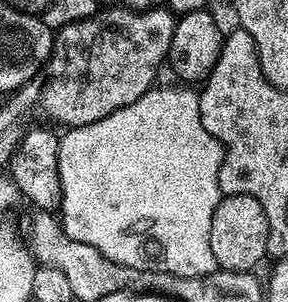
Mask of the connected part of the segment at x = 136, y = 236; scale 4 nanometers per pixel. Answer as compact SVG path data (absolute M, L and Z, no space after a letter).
M182 84L167 85L164 89L152 87L137 103L129 103L113 115L105 119L97 119L97 123L77 125L68 128L59 138L59 174L61 175L61 199L57 206L58 216L65 235L77 243L87 243L89 247L97 247L101 255L113 259L113 263L125 267L137 267L149 271L172 273L182 277L204 277L216 272L217 266L213 259L213 247L209 247L209 227L213 223L213 211L217 211L217 203L221 200L219 172L223 162L223 146L216 137L209 135L201 123L199 95L194 88Z

